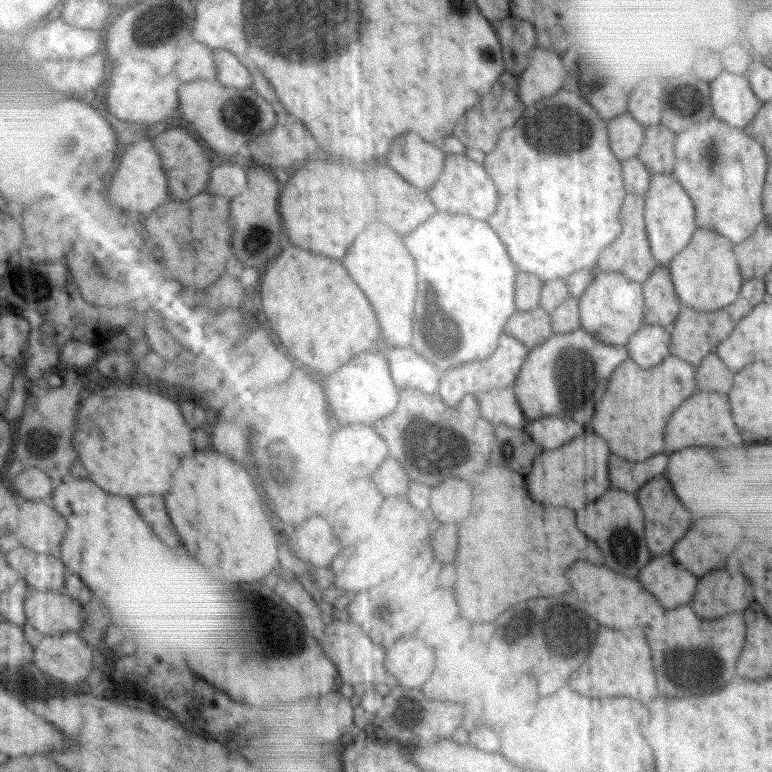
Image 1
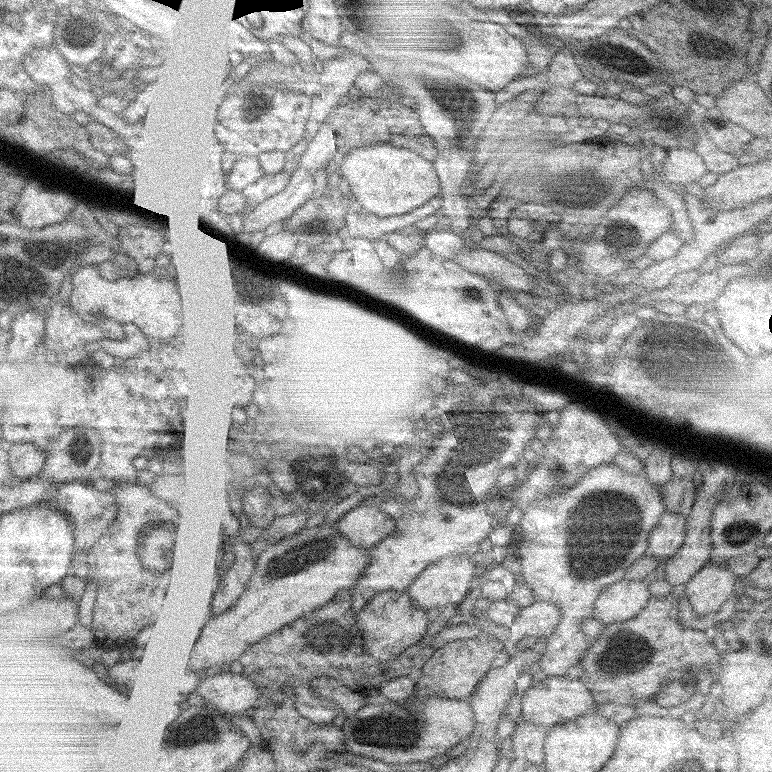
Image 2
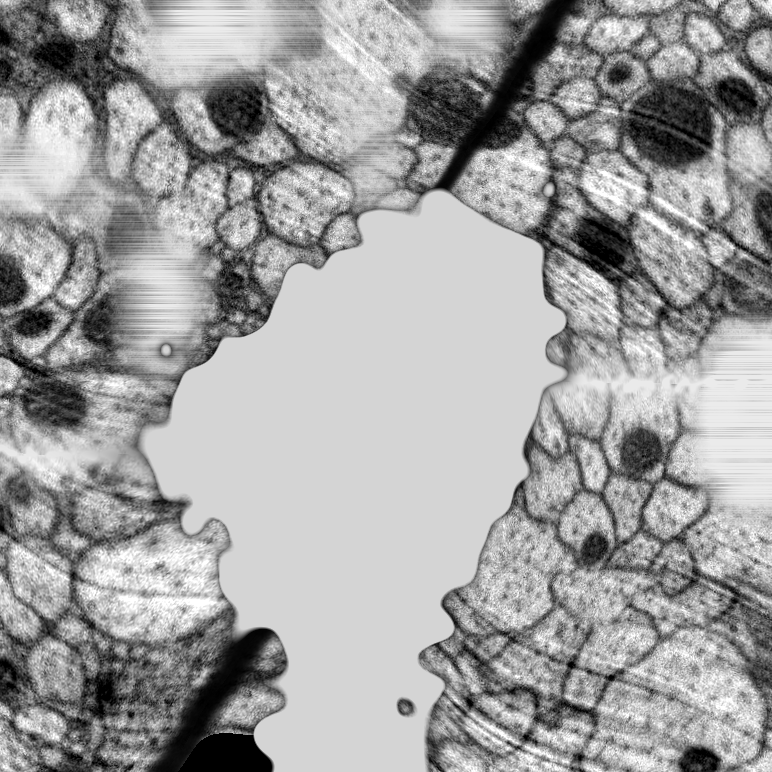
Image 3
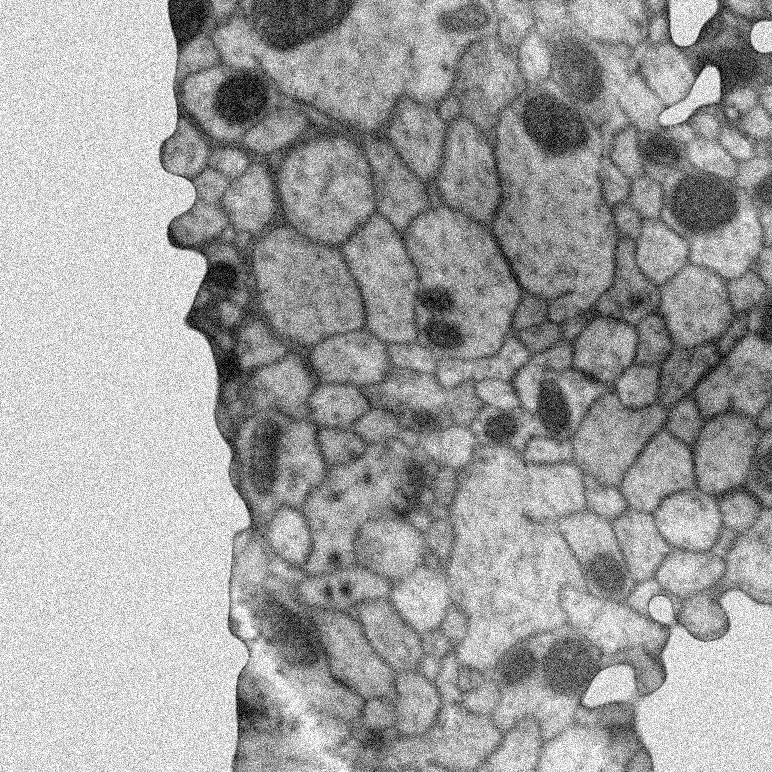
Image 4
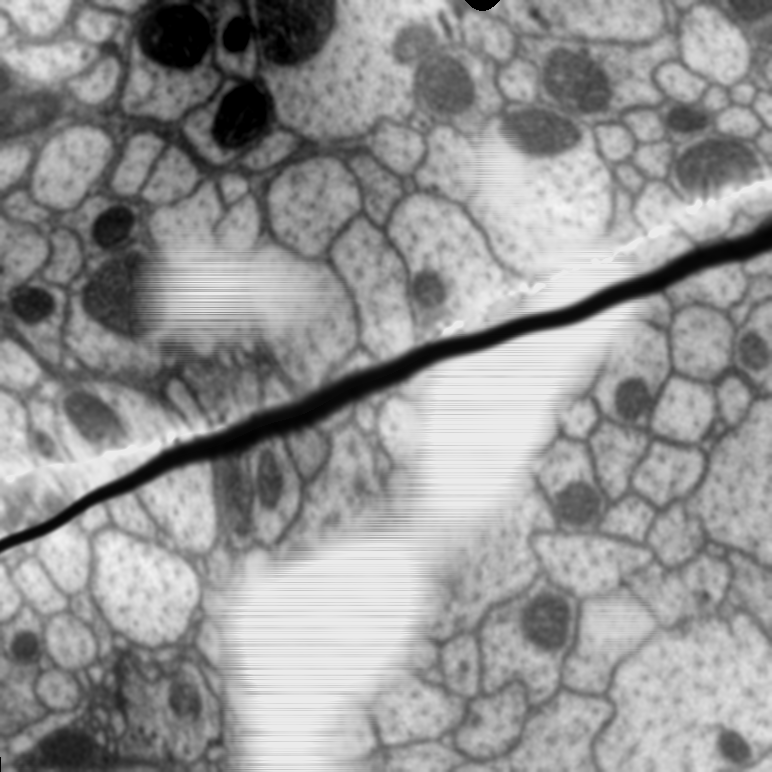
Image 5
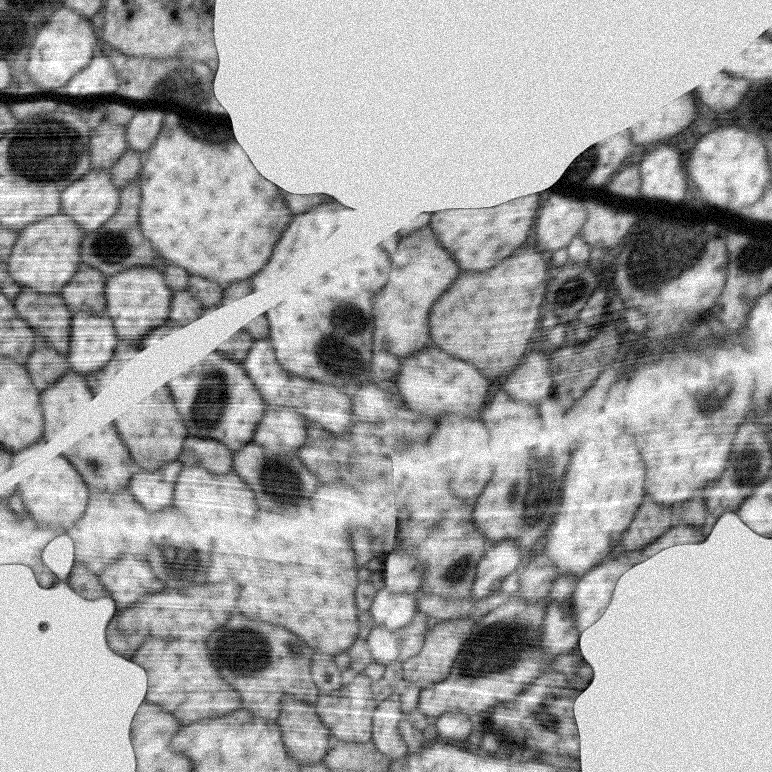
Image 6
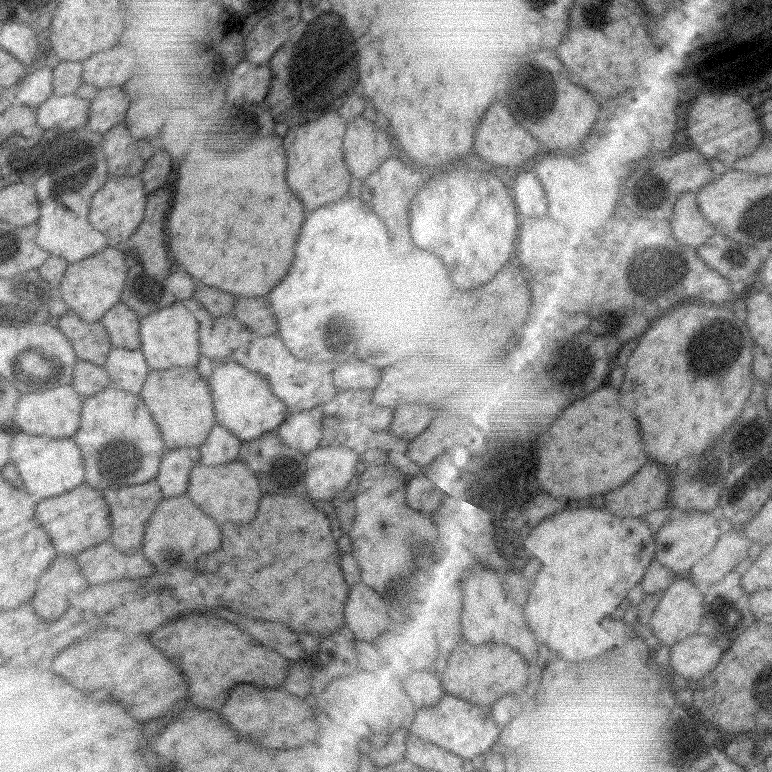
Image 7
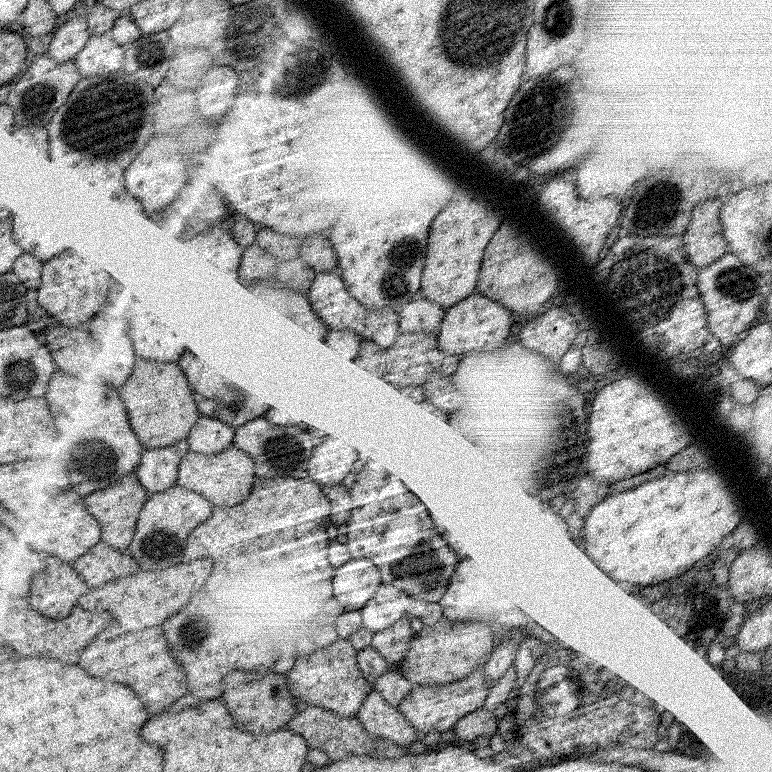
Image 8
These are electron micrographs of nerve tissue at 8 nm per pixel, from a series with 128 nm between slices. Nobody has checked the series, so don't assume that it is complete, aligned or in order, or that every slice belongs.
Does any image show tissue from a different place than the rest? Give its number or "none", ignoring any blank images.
2

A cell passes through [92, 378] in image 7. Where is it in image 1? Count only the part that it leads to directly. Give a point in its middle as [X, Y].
[713, 375]

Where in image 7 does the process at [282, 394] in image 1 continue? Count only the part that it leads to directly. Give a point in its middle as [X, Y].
[447, 429]

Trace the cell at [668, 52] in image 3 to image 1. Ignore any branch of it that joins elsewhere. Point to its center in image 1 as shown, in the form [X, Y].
[733, 99]

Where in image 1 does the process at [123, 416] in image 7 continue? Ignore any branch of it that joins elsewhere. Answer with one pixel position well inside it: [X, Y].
[703, 420]

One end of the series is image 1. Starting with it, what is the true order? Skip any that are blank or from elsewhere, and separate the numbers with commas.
1, 4, 6, 5, 8, 3, 7

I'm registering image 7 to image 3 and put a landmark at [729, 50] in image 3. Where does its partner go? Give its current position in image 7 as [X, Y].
[9, 105]

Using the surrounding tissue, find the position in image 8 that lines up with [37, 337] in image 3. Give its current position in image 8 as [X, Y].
[733, 304]

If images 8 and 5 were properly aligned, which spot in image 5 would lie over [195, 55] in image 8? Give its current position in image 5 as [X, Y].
[638, 116]

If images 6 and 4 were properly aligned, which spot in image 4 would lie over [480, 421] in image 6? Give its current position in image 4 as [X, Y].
[317, 386]

